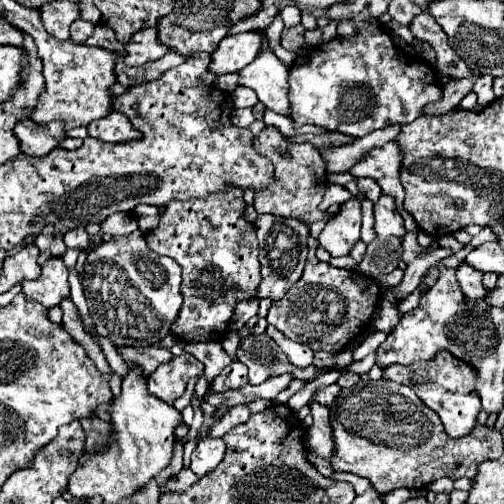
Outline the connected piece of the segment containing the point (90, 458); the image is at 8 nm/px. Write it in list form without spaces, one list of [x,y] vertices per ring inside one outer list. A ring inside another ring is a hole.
[[[139,367],[129,369],[123,377],[121,395],[111,401],[107,413],[111,415],[111,427],[115,441],[103,451],[83,451],[77,459],[75,471],[69,475],[69,493],[75,499],[87,501],[95,495],[107,503],[117,503],[125,495],[135,493],[143,483],[149,483],[171,461],[173,453],[173,429],[181,423],[181,413],[157,399],[147,391],[147,377]]]

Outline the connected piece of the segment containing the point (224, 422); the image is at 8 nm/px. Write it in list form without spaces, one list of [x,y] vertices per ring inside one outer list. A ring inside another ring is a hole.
[[[247,404],[231,407],[219,420],[215,422],[207,437],[223,437],[234,426],[245,423],[250,417]]]

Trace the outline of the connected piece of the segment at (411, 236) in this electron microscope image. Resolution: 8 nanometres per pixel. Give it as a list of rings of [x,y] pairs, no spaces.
[[[415,231],[405,233],[405,237],[403,237],[403,255],[401,255],[401,259],[407,263],[407,261],[415,259],[415,255],[419,255],[419,251],[427,251],[427,249],[421,247],[421,245],[417,243],[417,233],[415,233]]]

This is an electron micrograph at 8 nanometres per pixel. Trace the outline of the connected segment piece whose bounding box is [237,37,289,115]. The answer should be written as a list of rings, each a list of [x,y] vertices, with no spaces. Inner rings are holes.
[[[263,37],[259,55],[239,71],[239,87],[249,87],[257,93],[257,99],[281,115],[287,115],[287,67],[269,49],[267,37]]]

